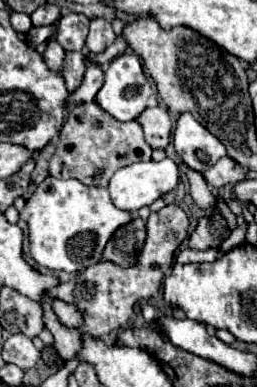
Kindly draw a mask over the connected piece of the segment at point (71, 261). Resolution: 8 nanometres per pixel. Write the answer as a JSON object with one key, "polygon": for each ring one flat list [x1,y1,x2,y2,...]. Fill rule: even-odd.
{"polygon":[[43,179,35,193,27,199,19,217,29,227,29,257,49,271,83,271,101,261,105,243,113,231,125,225,131,215,113,205,109,191,101,187,87,187,77,179]]}

